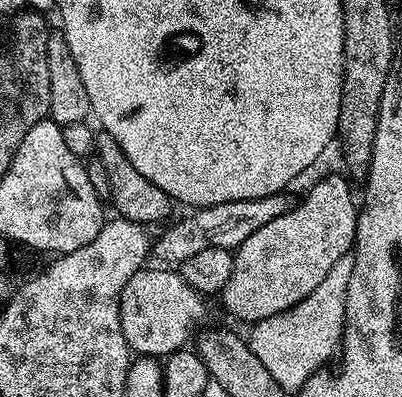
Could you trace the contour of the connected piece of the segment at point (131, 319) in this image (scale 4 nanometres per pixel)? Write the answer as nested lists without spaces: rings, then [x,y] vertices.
[[[144,267],[137,270],[129,279],[129,283],[125,283],[119,300],[121,331],[125,331],[127,344],[136,354],[156,359],[165,359],[171,353],[184,348],[190,342],[187,340],[190,339],[191,332],[192,337],[196,332],[195,325],[202,326],[204,324],[202,321],[207,317],[207,305],[203,302],[206,301],[204,294],[193,291],[193,287],[189,287],[189,283],[185,283],[185,279],[174,268],[163,268],[167,269]]]

